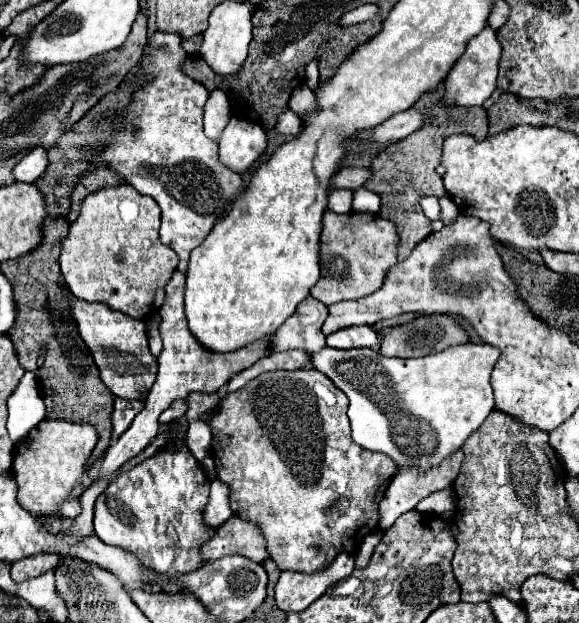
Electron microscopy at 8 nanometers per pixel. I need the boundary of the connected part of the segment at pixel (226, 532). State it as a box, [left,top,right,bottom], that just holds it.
[202,516,270,562]

